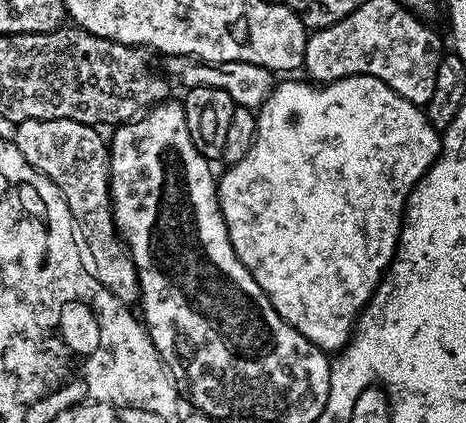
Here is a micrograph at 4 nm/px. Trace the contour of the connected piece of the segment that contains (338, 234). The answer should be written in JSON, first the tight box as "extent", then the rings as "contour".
{"extent":[218,75,441,353],"contour":[[[346,75],[343,79],[322,85],[311,81],[298,83],[295,77],[288,79],[291,79],[288,83],[276,82],[271,95],[257,109],[255,120],[259,128],[251,152],[241,161],[230,164],[224,175],[218,176],[219,208],[229,229],[229,241],[241,265],[245,265],[253,281],[261,285],[273,309],[277,309],[279,316],[289,325],[293,325],[293,329],[297,329],[297,333],[304,335],[310,343],[317,345],[322,351],[338,353],[351,342],[355,320],[359,318],[390,268],[395,246],[399,243],[399,231],[403,228],[403,210],[407,207],[407,198],[421,181],[421,177],[426,175],[439,158],[441,135],[416,104],[410,103],[405,97],[389,89],[385,81],[372,75]]]}

